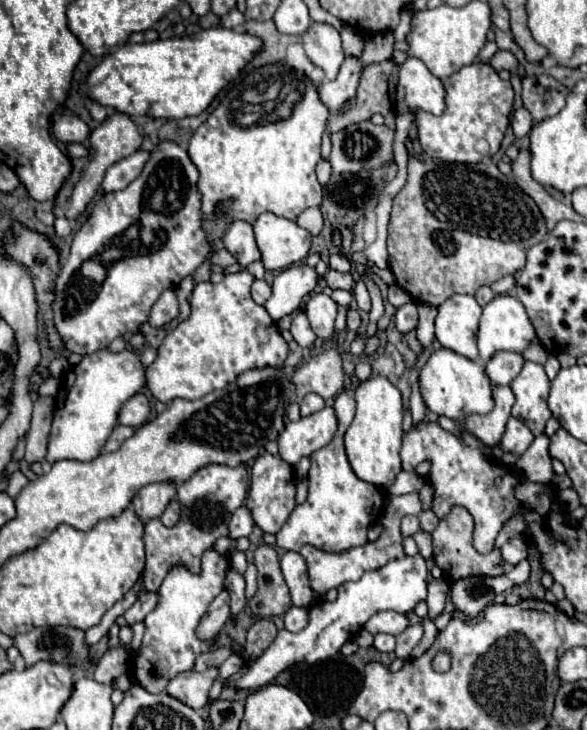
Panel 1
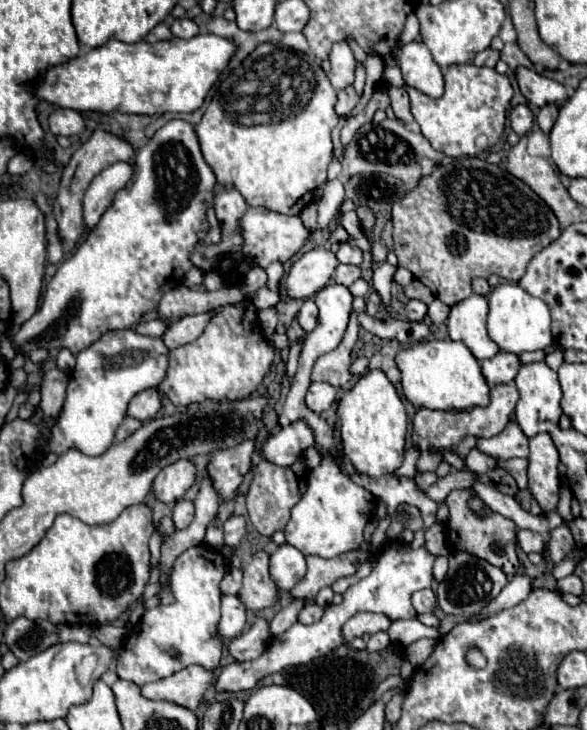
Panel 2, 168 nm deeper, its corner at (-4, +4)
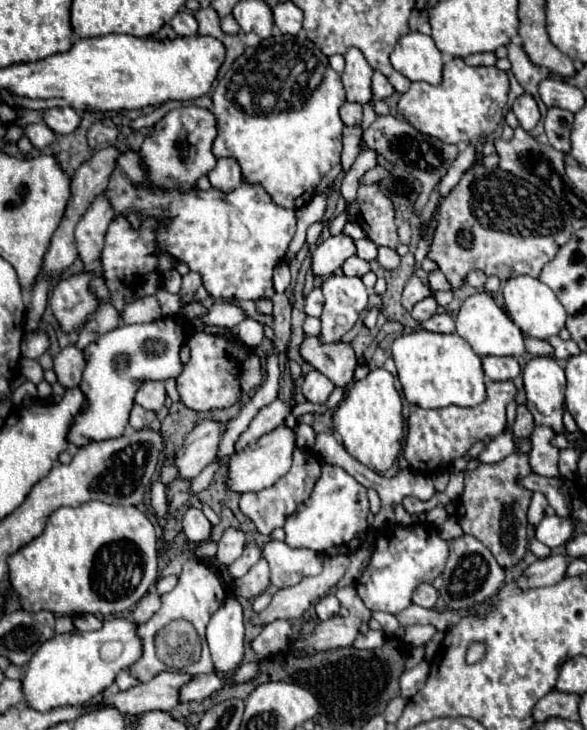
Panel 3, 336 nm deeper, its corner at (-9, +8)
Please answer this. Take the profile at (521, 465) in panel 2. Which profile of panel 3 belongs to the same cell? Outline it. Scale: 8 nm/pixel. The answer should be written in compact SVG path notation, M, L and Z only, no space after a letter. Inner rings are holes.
M538 425L530 437L532 451L530 451L530 465L538 475L544 477L560 477L558 473L558 447L552 445L554 431L546 425Z

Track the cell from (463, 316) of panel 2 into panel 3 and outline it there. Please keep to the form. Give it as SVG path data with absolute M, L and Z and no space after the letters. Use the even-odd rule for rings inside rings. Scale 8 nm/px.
M476 293L470 295L464 305L460 307L460 313L456 317L456 331L460 337L464 337L476 355L510 355L520 357L526 353L524 349L524 337L522 331L510 321L510 317L496 305L496 301L488 293Z

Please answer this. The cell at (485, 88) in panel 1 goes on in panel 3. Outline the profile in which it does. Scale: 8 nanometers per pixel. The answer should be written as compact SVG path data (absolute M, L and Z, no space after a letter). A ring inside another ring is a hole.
M452 59L444 65L442 83L430 85L416 81L400 97L398 113L424 135L436 137L444 143L476 143L480 135L490 135L502 119L506 105L508 77L496 67L470 67L462 59ZM492 105L496 105L492 113Z

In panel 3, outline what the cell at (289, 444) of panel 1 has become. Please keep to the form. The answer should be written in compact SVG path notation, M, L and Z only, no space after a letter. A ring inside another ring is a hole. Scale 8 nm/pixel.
M280 425L278 429L262 435L256 443L246 445L242 451L230 457L226 471L226 487L234 493L254 493L272 487L282 475L290 471L294 447L296 447L296 433L286 425Z

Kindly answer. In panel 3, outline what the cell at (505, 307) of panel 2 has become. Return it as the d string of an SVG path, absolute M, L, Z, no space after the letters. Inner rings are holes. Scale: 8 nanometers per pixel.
M522 275L522 277L512 277L504 285L504 305L510 311L512 321L520 327L520 331L528 337L536 339L546 339L550 335L558 335L560 329L566 325L566 309L554 295L550 287L546 287L542 281Z

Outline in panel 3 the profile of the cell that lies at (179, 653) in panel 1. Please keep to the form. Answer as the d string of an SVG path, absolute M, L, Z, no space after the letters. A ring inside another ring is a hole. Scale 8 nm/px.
M188 559L188 561L184 563L184 569L182 569L182 573L180 573L180 579L178 579L178 585L174 587L174 591L162 595L162 607L150 617L150 621L146 621L146 623L142 623L142 625L138 627L138 633L140 633L142 641L144 641L144 653L142 653L142 657L130 667L130 673L132 673L138 681L150 681L154 675L158 675L158 673L162 673L162 671L168 669L160 659L156 659L156 653L154 653L154 635L156 635L164 625L168 625L168 623L174 621L174 619L186 619L186 621L190 621L190 623L196 627L196 631L200 633L200 639L202 639L202 657L200 657L200 661L196 661L194 665L190 665L190 675L214 673L204 631L206 631L206 625L208 625L212 613L224 603L224 599L226 599L226 589L222 587L220 579L208 569L208 565L206 565L204 561L200 561L200 559Z

